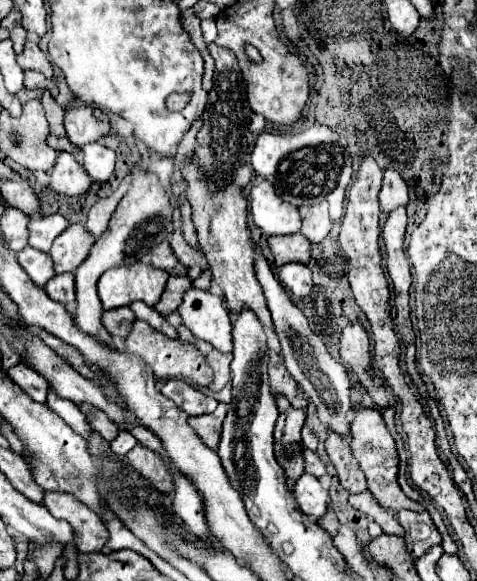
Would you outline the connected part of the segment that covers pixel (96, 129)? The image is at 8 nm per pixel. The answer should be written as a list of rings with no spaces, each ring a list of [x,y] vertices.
[[[80,105],[80,107],[68,109],[64,115],[64,127],[66,127],[68,139],[76,147],[98,141],[110,131],[108,117],[98,107],[92,107],[92,105]]]

